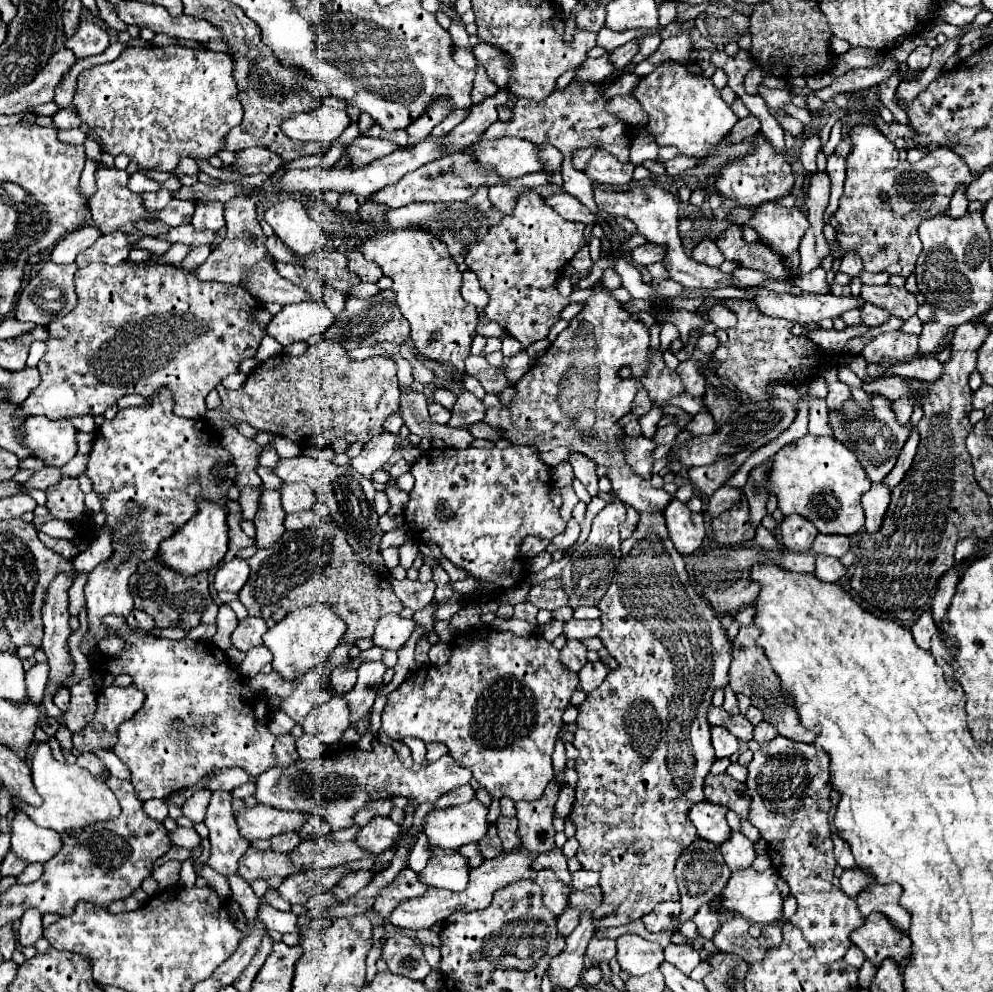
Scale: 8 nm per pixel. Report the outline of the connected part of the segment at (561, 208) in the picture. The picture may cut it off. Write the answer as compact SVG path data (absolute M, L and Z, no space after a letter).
M556 193L546 199L548 199L548 203L552 203L552 207L556 207L560 217L564 217L568 221L580 221L584 225L596 225L596 215L592 211L588 211L576 197L572 197L568 193Z

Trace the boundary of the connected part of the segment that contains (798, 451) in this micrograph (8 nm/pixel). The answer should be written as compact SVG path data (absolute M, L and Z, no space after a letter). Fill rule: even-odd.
M806 435L794 447L786 445L772 457L768 493L778 497L778 507L784 515L798 513L812 521L824 535L856 535L864 527L860 497L870 485L864 467L844 443L832 437Z

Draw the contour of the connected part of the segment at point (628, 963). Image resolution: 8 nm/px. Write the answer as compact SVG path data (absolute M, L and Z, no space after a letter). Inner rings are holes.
M622 935L616 939L618 953L616 959L628 975L646 975L660 967L664 953L658 943L646 941L638 935Z

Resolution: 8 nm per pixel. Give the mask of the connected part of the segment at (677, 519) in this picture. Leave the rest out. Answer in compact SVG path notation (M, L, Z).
M672 499L664 509L664 521L670 541L682 555L692 553L700 547L704 539L702 513L692 513L686 503Z

